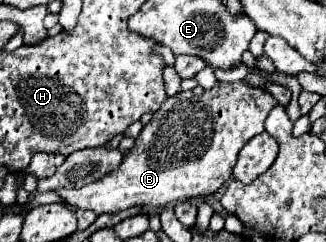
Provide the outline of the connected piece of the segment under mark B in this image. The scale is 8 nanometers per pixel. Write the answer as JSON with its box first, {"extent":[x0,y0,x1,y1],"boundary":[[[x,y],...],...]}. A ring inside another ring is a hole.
{"extent":[55,81,277,215],"boundary":[[[243,81],[235,83],[217,83],[213,89],[195,87],[193,91],[181,91],[169,97],[159,111],[153,113],[153,119],[143,127],[131,151],[125,153],[121,165],[105,175],[103,179],[89,183],[81,189],[57,189],[55,193],[73,209],[89,209],[97,215],[117,213],[133,205],[143,207],[165,207],[169,203],[181,203],[189,197],[207,197],[215,193],[223,183],[231,179],[231,171],[237,163],[241,147],[265,131],[265,119],[277,101],[263,87],[249,87]]]}

